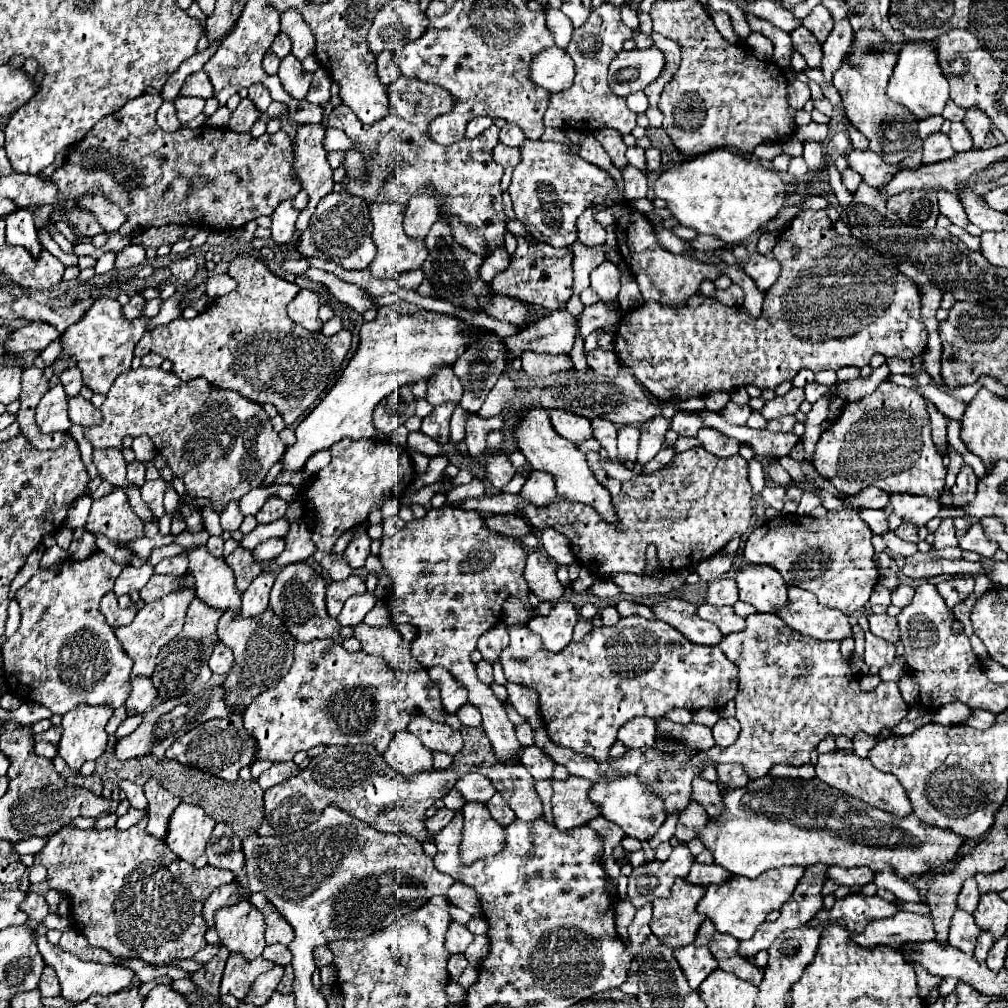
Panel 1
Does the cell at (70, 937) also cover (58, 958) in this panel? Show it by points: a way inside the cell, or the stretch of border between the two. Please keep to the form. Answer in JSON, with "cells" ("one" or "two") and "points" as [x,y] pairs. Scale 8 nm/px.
{"cells":"two","points":[[57,945],[87,962],[103,964],[117,964],[120,962]]}

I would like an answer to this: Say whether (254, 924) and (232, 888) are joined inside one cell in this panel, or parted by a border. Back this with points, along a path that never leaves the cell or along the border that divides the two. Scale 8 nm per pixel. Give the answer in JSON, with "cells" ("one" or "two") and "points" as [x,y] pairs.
{"cells":"two","points":[[213,926],[214,913],[216,913],[216,911],[218,909],[221,909],[222,907],[235,905],[240,899]]}

